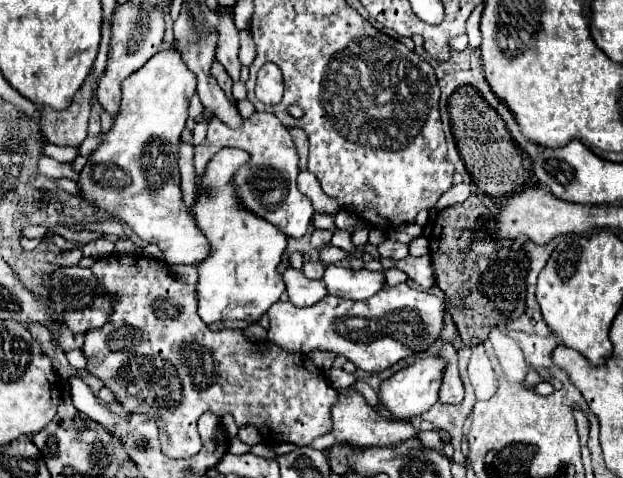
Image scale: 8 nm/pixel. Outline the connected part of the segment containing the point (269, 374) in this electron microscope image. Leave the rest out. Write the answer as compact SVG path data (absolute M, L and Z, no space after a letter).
M108 256L96 260L92 272L114 304L108 322L84 334L82 352L88 360L86 372L102 380L104 386L114 392L124 412L148 414L158 424L162 452L166 456L190 458L200 450L196 422L206 412L216 416L232 414L240 428L254 426L264 440L272 438L272 444L292 442L296 446L308 446L312 440L332 430L330 412L338 400L338 392L326 382L324 372L318 370L308 356L284 352L272 342L248 340L240 328L212 332L196 312L194 286L176 280L176 276L168 272L166 262L146 256Z

